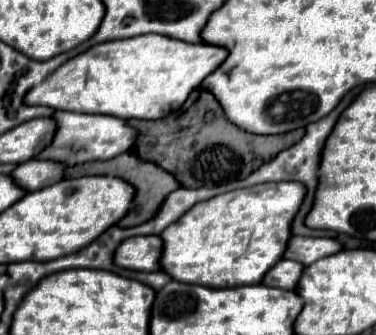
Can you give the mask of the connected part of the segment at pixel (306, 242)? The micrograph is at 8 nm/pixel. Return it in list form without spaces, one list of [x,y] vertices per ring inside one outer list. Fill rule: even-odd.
[[[292,237],[288,249],[284,251],[286,259],[298,261],[302,265],[310,265],[330,253],[340,251],[342,245],[336,239],[320,239],[320,237]]]

